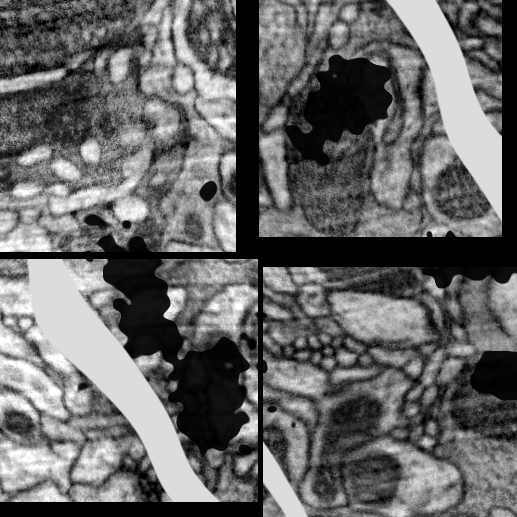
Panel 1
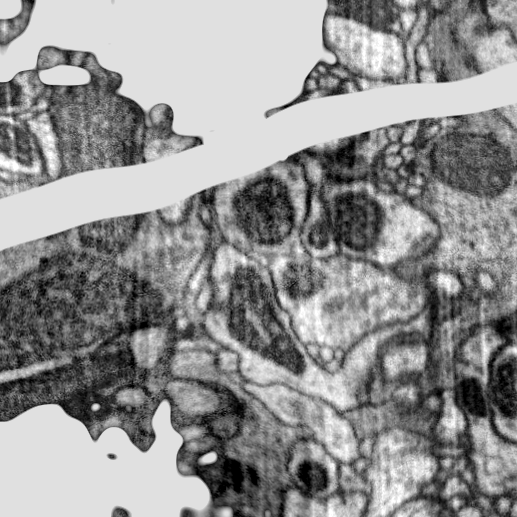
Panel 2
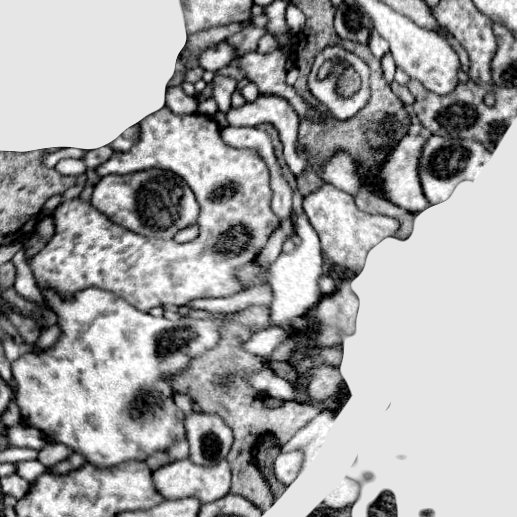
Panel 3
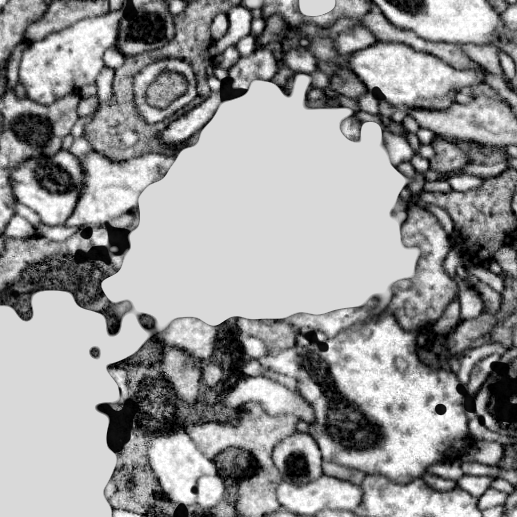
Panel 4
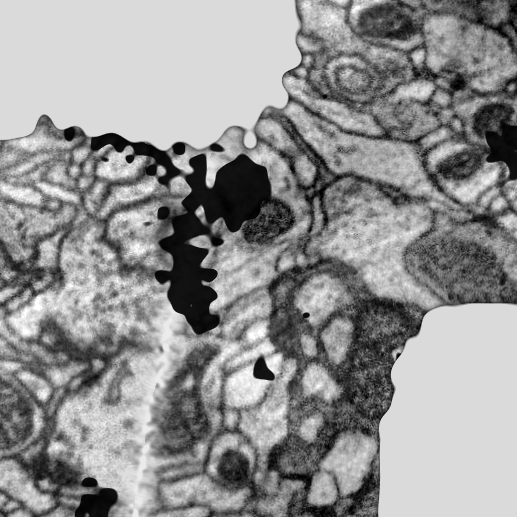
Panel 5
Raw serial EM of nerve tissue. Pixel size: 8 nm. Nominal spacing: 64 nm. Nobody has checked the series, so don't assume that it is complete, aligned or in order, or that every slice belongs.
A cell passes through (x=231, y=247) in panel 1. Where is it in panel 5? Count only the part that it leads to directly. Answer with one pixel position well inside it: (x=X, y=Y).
(x=199, y=489)

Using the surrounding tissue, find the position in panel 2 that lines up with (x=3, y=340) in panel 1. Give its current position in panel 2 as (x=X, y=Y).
(x=308, y=377)

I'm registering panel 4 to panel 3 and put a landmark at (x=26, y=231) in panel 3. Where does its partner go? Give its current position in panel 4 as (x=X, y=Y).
(x=464, y=253)

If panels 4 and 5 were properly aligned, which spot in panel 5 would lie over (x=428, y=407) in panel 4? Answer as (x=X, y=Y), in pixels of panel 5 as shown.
(x=91, y=426)

